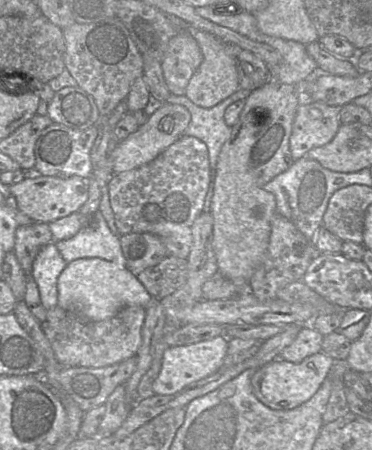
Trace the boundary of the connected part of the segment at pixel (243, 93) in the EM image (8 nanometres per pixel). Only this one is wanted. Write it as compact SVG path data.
M238 89L211 108L197 106L185 95L166 100L167 103L184 106L190 112L191 119L184 134L196 137L206 144L210 162L210 181L212 182L215 181L216 164L220 150L232 132L232 127L228 126L224 120L224 112L230 104L237 100L246 99L250 93L251 91Z

